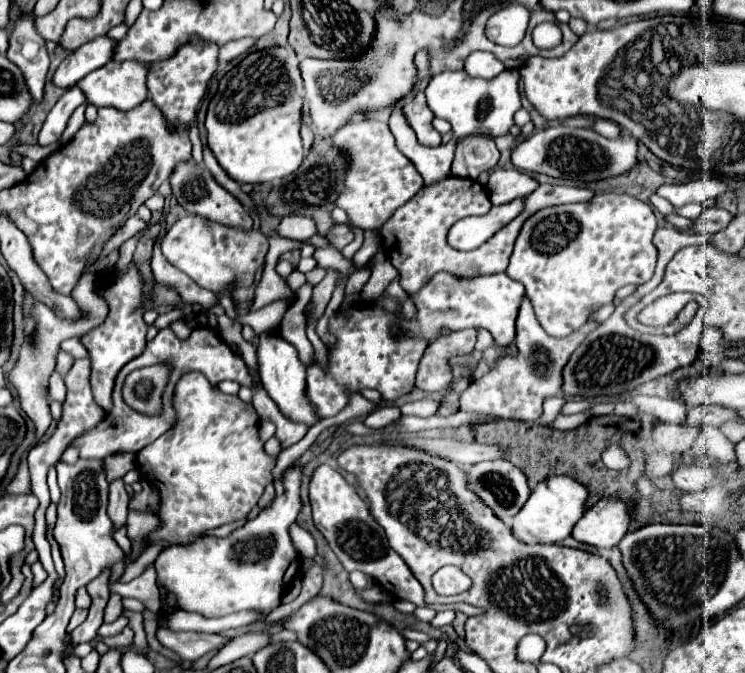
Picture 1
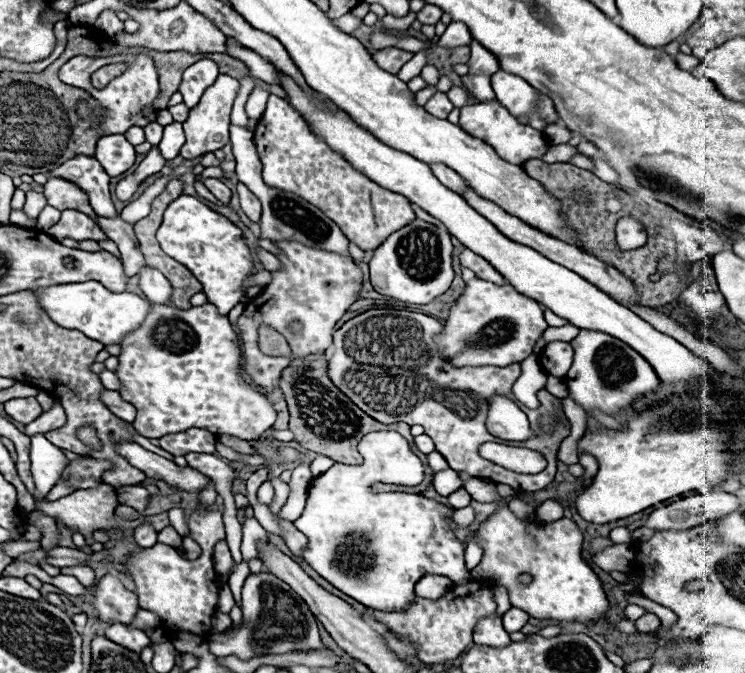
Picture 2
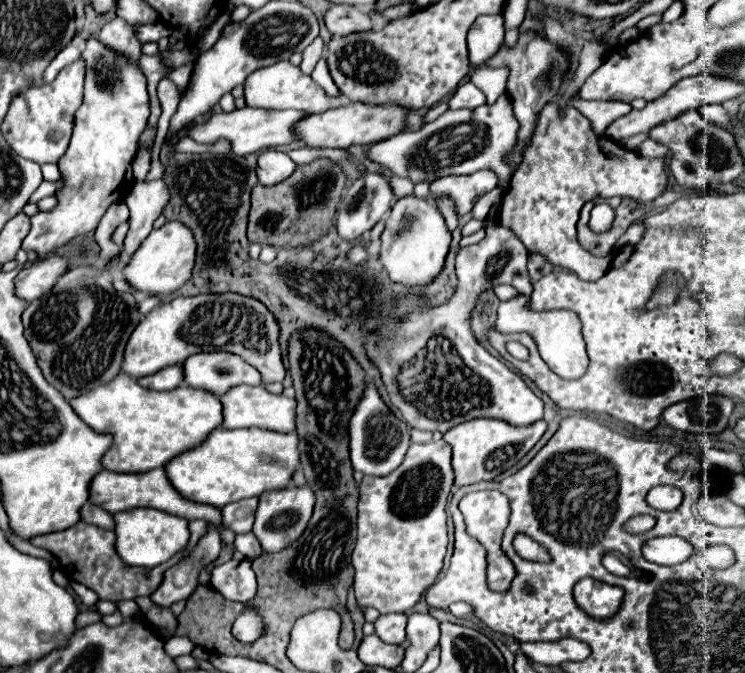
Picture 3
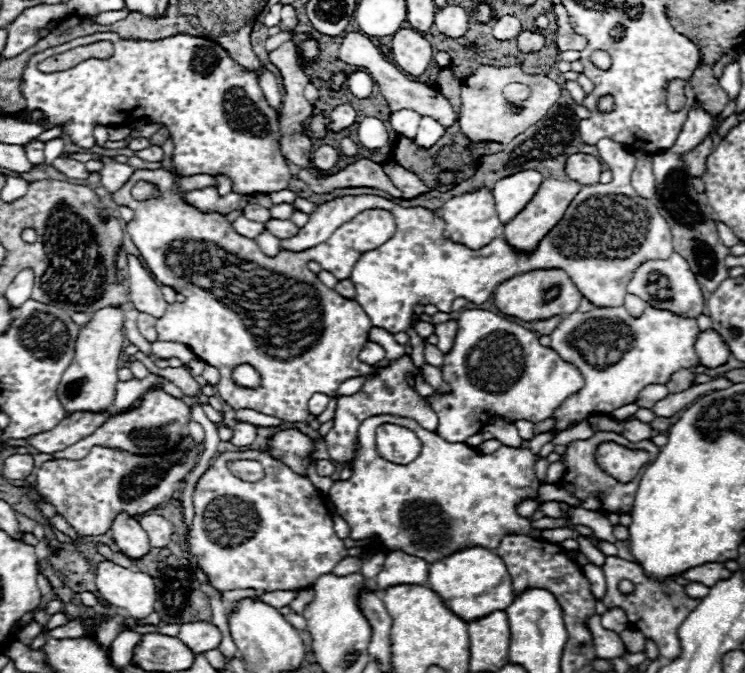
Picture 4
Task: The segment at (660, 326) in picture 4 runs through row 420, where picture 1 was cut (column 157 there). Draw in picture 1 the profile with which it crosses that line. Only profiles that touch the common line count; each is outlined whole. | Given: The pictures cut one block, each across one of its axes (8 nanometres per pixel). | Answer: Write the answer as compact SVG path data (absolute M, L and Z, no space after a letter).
M288 466L282 474L284 494L254 520L248 520L226 538L200 538L186 546L170 546L158 554L154 562L158 582L176 594L182 610L198 612L206 618L220 618L240 610L262 610L266 616L280 606L280 598L288 586L286 570L290 562L298 560L288 526L302 508L300 480L302 466Z

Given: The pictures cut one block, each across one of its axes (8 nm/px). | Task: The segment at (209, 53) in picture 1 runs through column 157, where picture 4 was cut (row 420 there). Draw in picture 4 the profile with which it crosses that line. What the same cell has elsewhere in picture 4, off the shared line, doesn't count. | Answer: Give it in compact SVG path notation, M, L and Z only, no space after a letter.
M76 412L76 414L70 414L68 418L64 418L60 422L60 426L56 426L54 430L30 436L28 442L34 444L34 448L38 452L54 454L54 452L60 452L60 450L80 442L82 438L92 434L100 424L104 424L108 418L110 418L108 412L100 412L100 414Z

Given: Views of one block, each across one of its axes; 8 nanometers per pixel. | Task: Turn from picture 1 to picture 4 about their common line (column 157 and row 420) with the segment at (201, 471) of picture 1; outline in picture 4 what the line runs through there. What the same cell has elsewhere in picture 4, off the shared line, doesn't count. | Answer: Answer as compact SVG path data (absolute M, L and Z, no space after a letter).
M462 310L460 312L456 342L454 342L454 348L444 356L442 374L454 392L438 394L426 400L432 404L440 420L436 434L440 434L448 442L466 442L470 436L480 432L480 428L486 422L490 422L496 416L502 416L512 422L520 418L530 420L530 422L546 420L554 414L556 406L564 402L564 398L576 394L576 390L584 386L584 378L576 370L576 366L572 366L572 362L564 362L554 350L550 350L548 346L542 346L534 332L498 314L492 314L488 310Z

